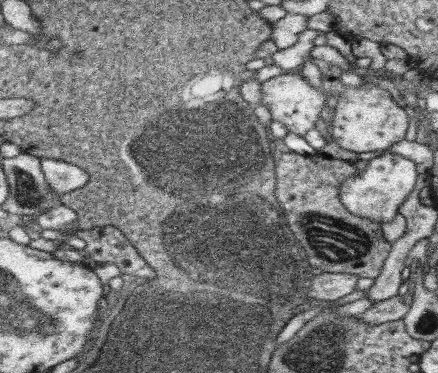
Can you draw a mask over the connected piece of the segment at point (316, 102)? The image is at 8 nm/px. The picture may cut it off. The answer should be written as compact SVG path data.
M284 74L272 78L264 84L264 98L260 104L270 108L273 121L283 123L290 133L295 132L304 136L306 132L316 127L316 122L320 119L320 113L324 108L327 100L331 100L333 89L329 84L323 88L312 86L308 79L302 74Z

